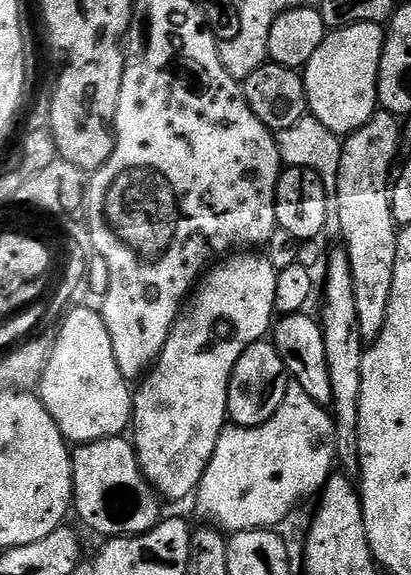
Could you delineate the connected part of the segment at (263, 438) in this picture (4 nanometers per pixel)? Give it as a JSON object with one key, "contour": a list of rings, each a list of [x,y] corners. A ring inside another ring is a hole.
{"contour":[[[289,381],[286,396],[278,404],[278,412],[261,426],[229,425],[218,436],[213,458],[205,468],[205,474],[194,493],[196,506],[205,523],[221,531],[237,534],[243,530],[266,530],[279,527],[279,522],[299,504],[303,498],[319,495],[334,473],[337,465],[334,436],[336,424],[325,407],[314,404],[302,384]]]}

